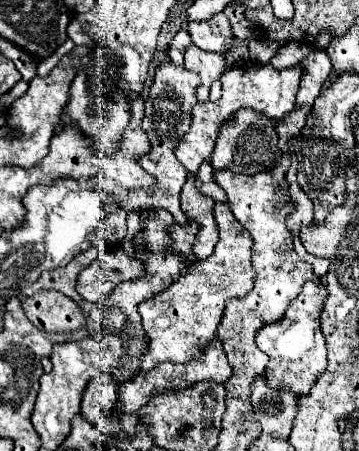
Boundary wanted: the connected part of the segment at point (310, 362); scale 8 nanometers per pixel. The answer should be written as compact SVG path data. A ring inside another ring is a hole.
M309 281L303 285L301 293L291 301L285 315L269 325L263 325L257 331L255 345L269 355L269 365L265 369L271 387L285 387L297 395L307 395L313 387L317 375L327 365L327 347L325 337L319 329L319 315L327 299L327 287L321 281Z

